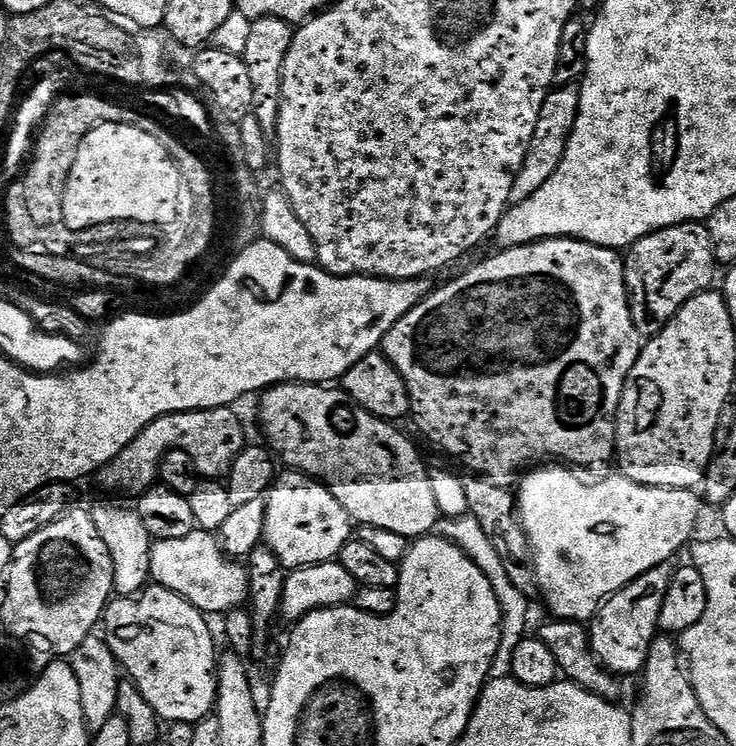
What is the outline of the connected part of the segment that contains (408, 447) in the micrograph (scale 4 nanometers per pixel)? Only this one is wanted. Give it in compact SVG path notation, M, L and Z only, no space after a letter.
M274 384L264 389L259 400L267 447L284 459L289 469L304 472L328 487L357 525L378 526L409 538L433 531L441 514L434 502L429 469L395 423L362 410L336 386Z

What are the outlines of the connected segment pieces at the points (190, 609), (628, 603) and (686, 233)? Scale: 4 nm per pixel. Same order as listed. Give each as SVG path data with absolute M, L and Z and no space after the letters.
M148 586L134 596L113 599L104 610L104 639L108 641L127 679L136 684L161 721L197 725L207 716L213 715L216 707L218 651L212 641L212 632L204 620L207 620L205 613L200 612L189 600L159 586Z
M671 563L659 564L654 566L654 570L646 570L646 574L634 578L634 582L608 599L592 617L590 647L609 672L621 678L632 676L635 672L636 675L643 673L650 646L658 635L662 602L666 598L666 590L670 590L673 571Z
M704 222L675 224L651 232L646 238L642 238L627 249L624 256L624 273L628 287L628 301L634 326L640 337L651 338L658 335L671 322L674 314L678 314L678 310L682 310L682 306L690 302L690 298L694 298L699 292L709 291L713 287L712 279L716 276L716 268L718 269L718 261L714 254L714 246L710 242L707 223Z

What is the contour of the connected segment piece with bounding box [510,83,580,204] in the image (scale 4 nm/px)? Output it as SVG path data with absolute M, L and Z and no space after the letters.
M562 84L553 87L542 102L542 114L538 114L538 126L534 126L534 138L530 138L530 146L526 158L522 162L522 170L514 178L514 186L510 190L512 204L526 202L526 198L534 198L537 190L542 190L550 178L558 170L558 162L566 154L566 146L570 142L570 134L574 130L574 122L580 109L580 84Z

